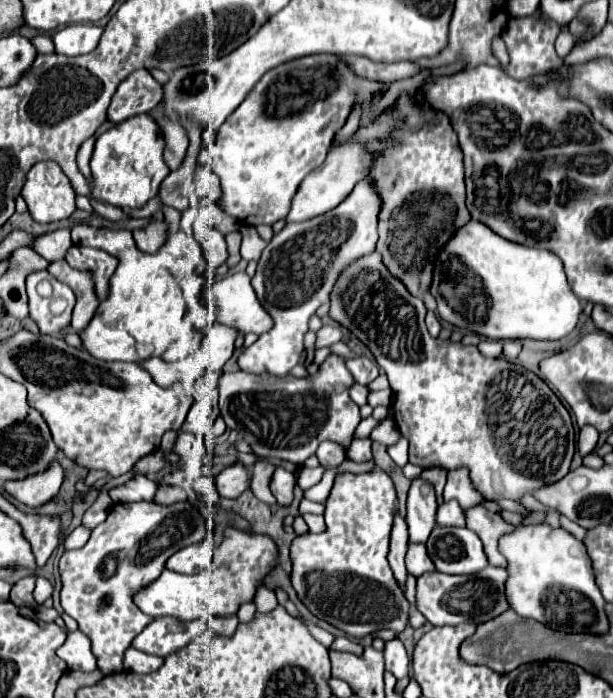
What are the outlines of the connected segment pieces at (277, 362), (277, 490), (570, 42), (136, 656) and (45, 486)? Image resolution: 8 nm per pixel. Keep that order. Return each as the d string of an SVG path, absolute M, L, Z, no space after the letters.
M360 181L354 191L332 213L308 219L304 223L286 225L262 251L252 287L262 307L274 319L274 327L262 333L256 343L246 347L238 365L246 373L286 377L300 363L304 351L304 335L308 333L308 321L316 315L322 303L330 303L330 293L336 287L342 271L356 259L370 255L378 241L376 219L380 211L380 197L372 193L368 181Z
M278 467L276 473L272 475L272 483L270 483L270 489L274 493L274 497L282 503L282 505L288 505L292 501L292 489L294 489L294 483L296 479L284 471L284 467Z
M560 35L560 37L556 39L556 53L558 53L560 57L566 57L566 55L570 53L570 49L574 47L576 39L590 39L590 35L588 35L588 37L574 37L574 35Z
M130 647L124 653L124 669L126 671L134 671L134 673L152 673L156 671L156 667L162 665L162 657L150 657L148 653L142 653L134 647Z
M54 461L52 469L38 473L38 477L26 477L24 481L6 481L4 489L16 501L28 507L40 507L58 493L62 479L64 479L64 471L58 465L58 461Z

